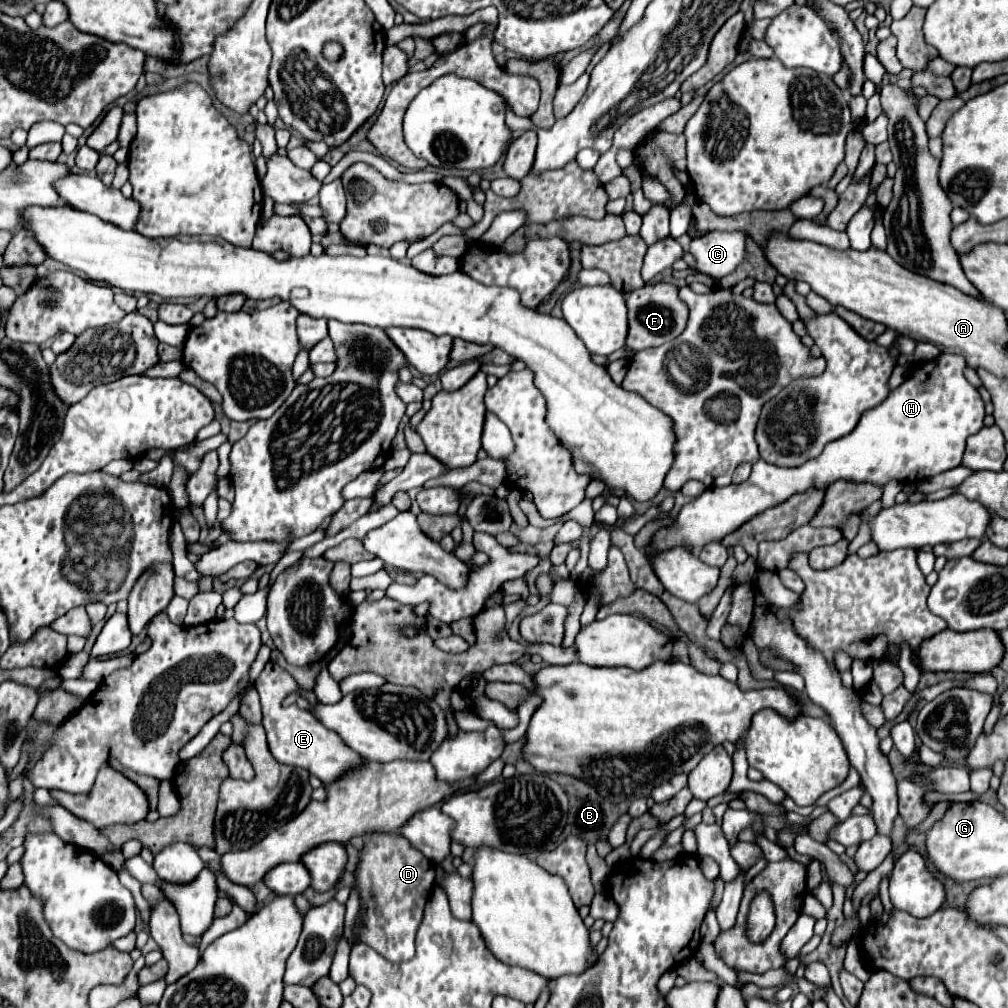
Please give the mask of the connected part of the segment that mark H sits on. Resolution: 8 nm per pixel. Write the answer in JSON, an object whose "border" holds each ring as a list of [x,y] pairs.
{"border":[[[941,353],[937,359],[917,365],[917,371],[913,371],[901,387],[893,389],[881,405],[867,409],[857,427],[849,435],[829,443],[817,459],[811,459],[795,469],[777,467],[759,459],[745,483],[705,489],[695,501],[683,505],[675,525],[659,529],[651,545],[645,547],[645,553],[677,545],[703,549],[707,543],[721,541],[727,533],[735,531],[751,517],[787,501],[791,495],[801,493],[811,485],[827,487],[839,479],[885,485],[891,477],[901,483],[913,483],[961,465],[965,441],[971,433],[977,433],[983,427],[985,417],[983,399],[965,379],[963,369],[965,359],[955,353]]]}

